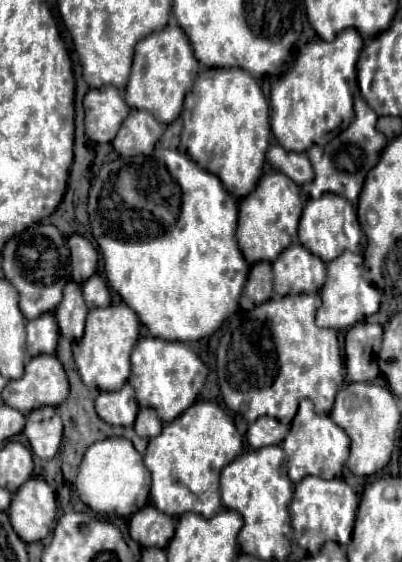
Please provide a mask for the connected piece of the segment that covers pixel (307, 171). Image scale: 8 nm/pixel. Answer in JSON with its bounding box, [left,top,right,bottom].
[266,144,314,186]

